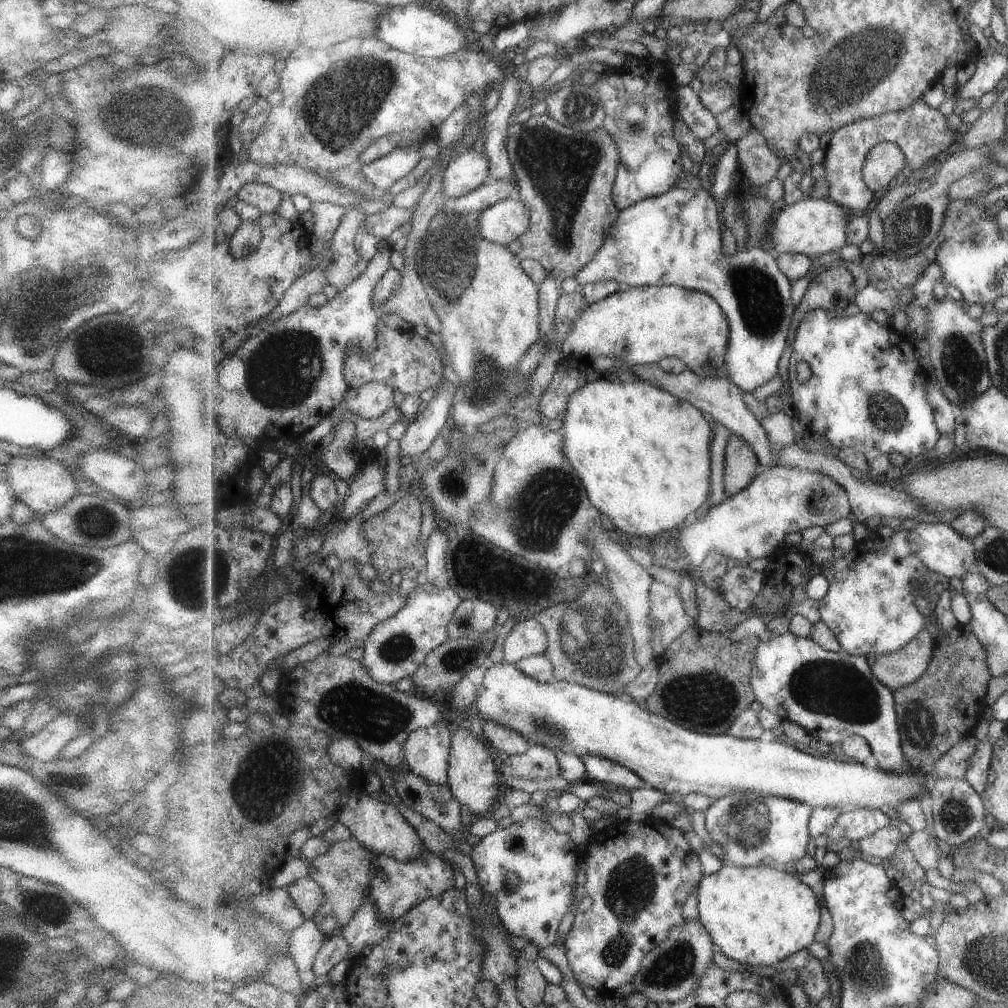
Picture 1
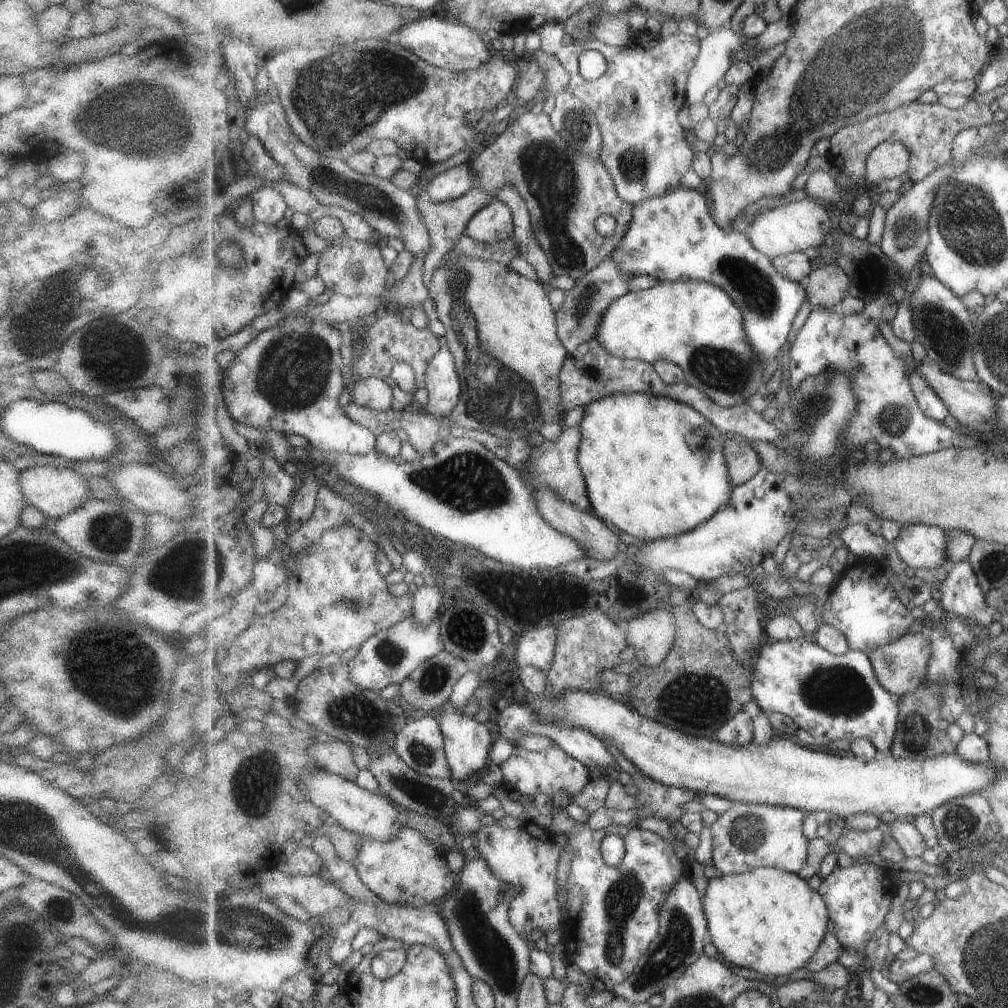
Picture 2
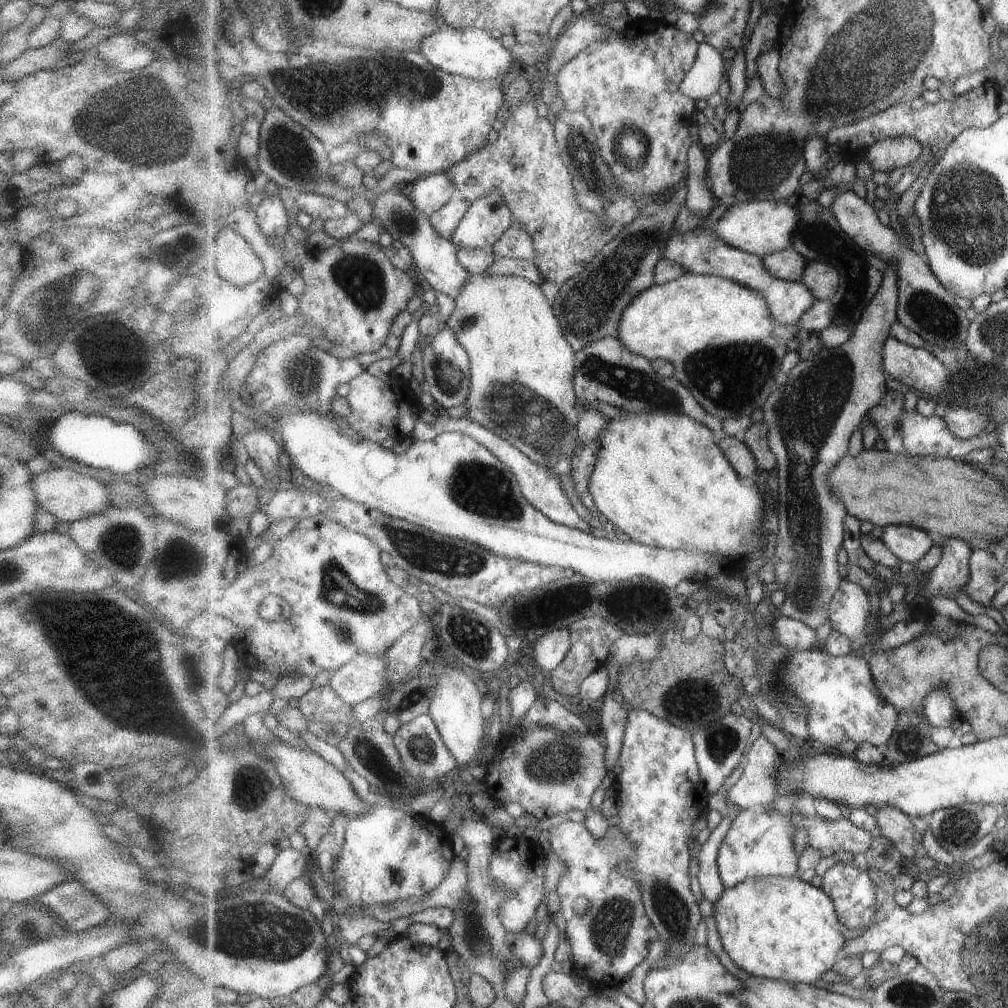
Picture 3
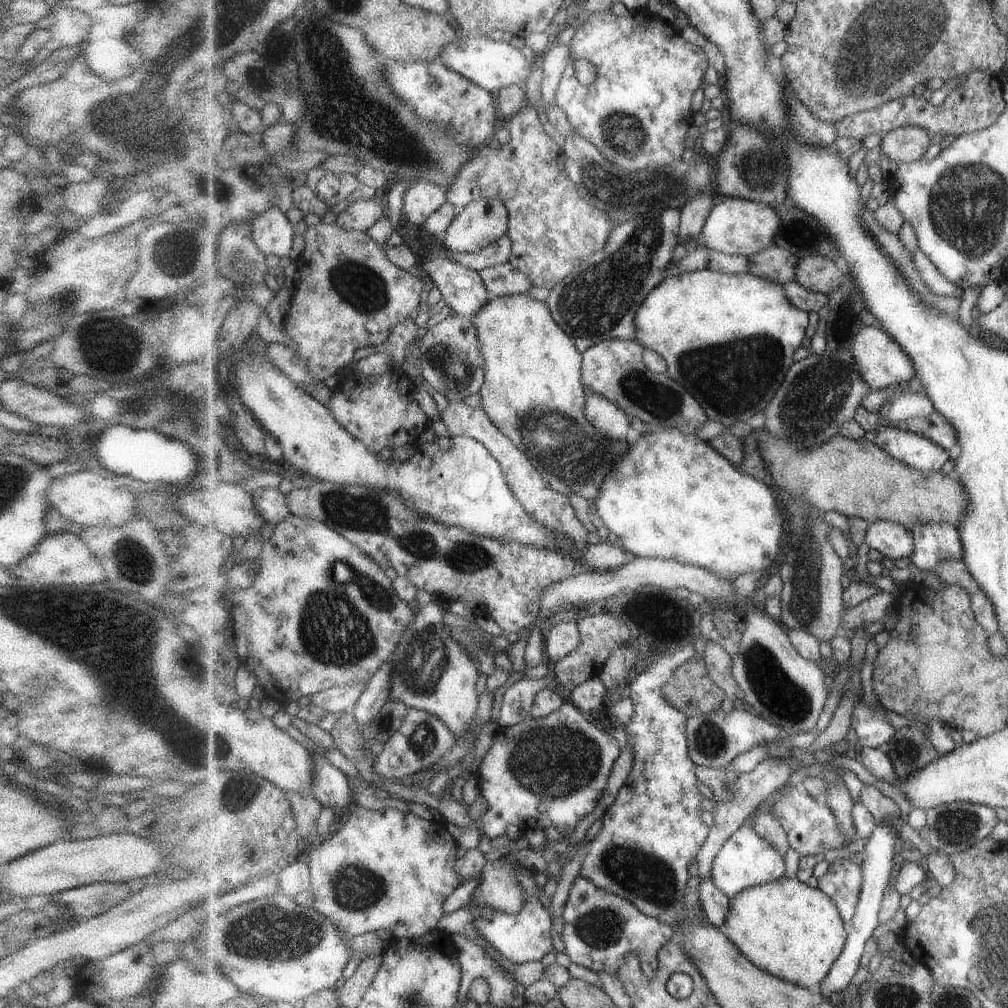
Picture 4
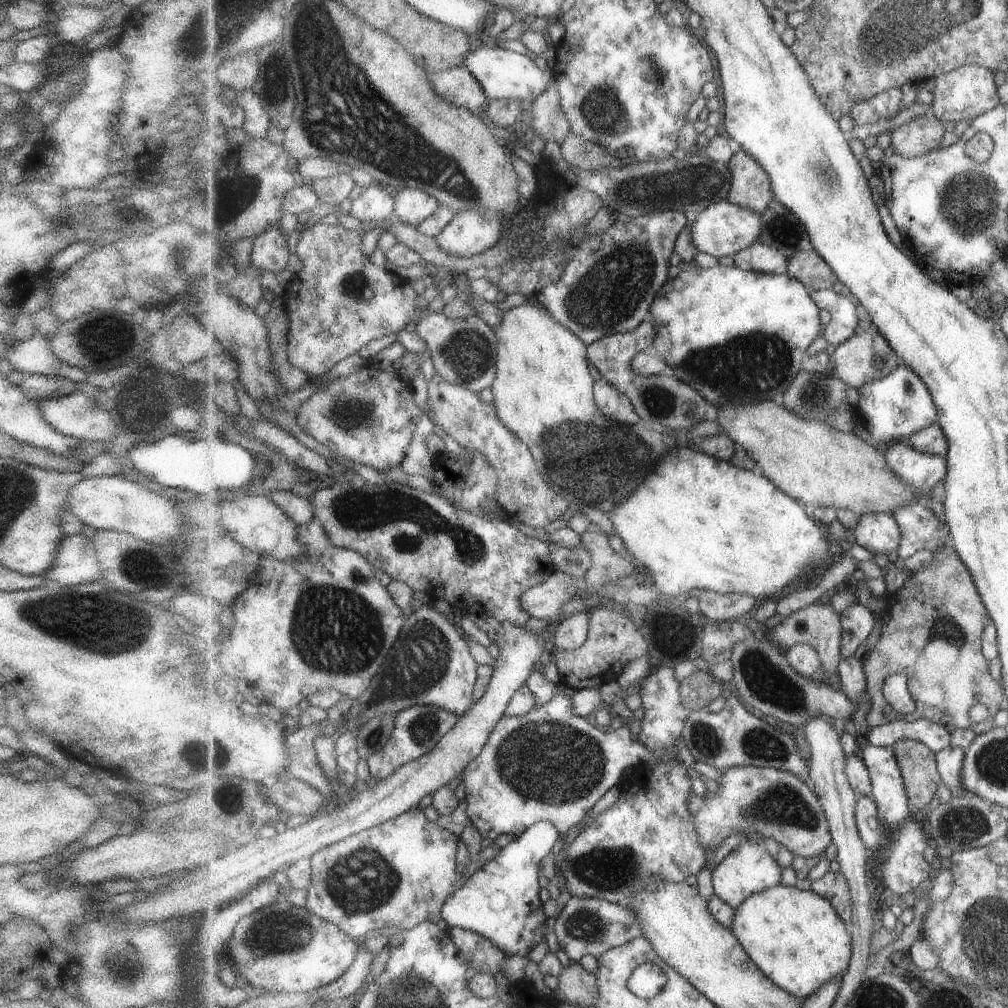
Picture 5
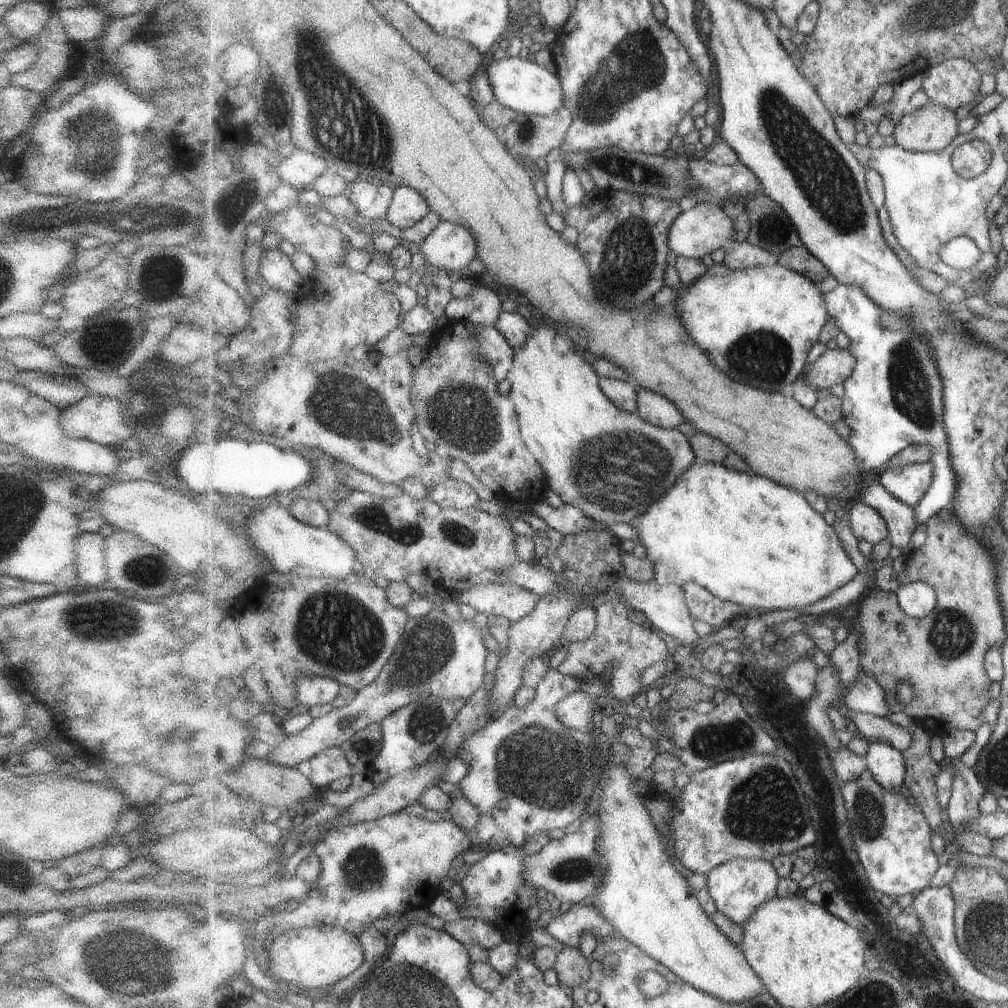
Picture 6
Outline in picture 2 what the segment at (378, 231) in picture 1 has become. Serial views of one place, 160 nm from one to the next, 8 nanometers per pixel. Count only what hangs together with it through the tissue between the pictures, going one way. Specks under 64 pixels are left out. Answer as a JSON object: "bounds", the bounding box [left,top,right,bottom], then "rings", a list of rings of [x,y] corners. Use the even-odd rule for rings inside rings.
{"bounds":[419,189,495,286],"rings":[[[472,189],[456,200],[437,204],[427,198],[419,198],[419,210],[421,210],[423,221],[427,224],[429,234],[431,234],[431,252],[429,252],[429,256],[424,262],[423,282],[425,282],[425,286],[431,286],[431,280],[433,280],[435,272],[439,270],[439,266],[444,262],[447,253],[455,248],[465,235],[469,222],[493,200],[495,200],[494,194],[482,189]]]}

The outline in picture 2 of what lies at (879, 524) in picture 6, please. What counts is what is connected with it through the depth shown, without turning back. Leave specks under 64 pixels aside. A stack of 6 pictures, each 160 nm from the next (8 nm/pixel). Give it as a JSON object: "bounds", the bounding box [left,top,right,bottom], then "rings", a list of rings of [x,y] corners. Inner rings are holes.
{"bounds":[893,524,947,568],"rings":[[[925,524],[903,525],[893,541],[901,560],[911,568],[940,568],[947,558],[947,532]]]}

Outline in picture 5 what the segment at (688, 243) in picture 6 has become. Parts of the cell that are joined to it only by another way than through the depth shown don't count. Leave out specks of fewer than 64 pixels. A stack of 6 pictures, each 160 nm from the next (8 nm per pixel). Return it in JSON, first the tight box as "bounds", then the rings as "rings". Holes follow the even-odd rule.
{"bounds":[689,200,763,259],"rings":[[[729,200],[711,203],[696,216],[696,219],[692,221],[689,226],[692,228],[693,242],[695,243],[695,246],[698,246],[700,252],[712,254],[718,259],[728,257],[729,255],[734,257],[738,252],[745,251],[746,248],[759,242],[763,232],[762,213],[758,213],[753,209],[732,203]]]}

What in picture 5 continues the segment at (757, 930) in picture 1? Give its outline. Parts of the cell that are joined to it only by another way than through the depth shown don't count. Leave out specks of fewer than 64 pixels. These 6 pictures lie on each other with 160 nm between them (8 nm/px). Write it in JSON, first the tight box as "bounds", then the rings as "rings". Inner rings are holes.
{"bounds":[731,884,853,1000],"rings":[[[781,884],[751,895],[736,908],[731,930],[766,977],[776,986],[779,985],[803,1000],[818,991],[828,980],[833,980],[839,973],[845,973],[853,955],[853,937],[849,924],[838,915],[830,900],[819,896],[811,888],[804,891]]]}

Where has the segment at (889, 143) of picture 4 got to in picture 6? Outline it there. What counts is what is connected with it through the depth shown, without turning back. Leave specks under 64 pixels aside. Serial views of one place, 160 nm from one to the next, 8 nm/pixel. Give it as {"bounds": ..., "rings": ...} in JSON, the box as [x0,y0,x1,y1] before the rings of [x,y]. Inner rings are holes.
{"bounds":[893,101,960,153],"rings":[[[929,101],[926,105],[918,109],[911,109],[902,118],[902,121],[895,126],[893,133],[895,144],[913,152],[923,151],[932,153],[942,151],[959,134],[960,122],[954,110]]]}

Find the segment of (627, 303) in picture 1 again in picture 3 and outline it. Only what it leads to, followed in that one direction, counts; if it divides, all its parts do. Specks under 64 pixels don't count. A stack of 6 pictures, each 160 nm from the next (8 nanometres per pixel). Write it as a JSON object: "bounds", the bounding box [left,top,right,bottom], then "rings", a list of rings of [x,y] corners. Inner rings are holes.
{"bounds":[617,272,833,419],"rings":[[[687,272],[665,284],[654,284],[651,289],[643,292],[627,308],[617,337],[627,344],[627,348],[649,360],[663,358],[671,362],[675,366],[675,377],[693,392],[699,404],[709,414],[727,419],[751,416],[773,395],[773,390],[777,388],[775,376],[779,376],[781,362],[787,354],[787,344],[795,340],[801,330],[821,332],[831,327],[833,322],[833,304],[831,300],[825,300],[815,302],[815,306],[811,306],[811,310],[807,310],[793,326],[775,324],[764,294],[753,292],[751,288],[745,288],[727,278]]]}

